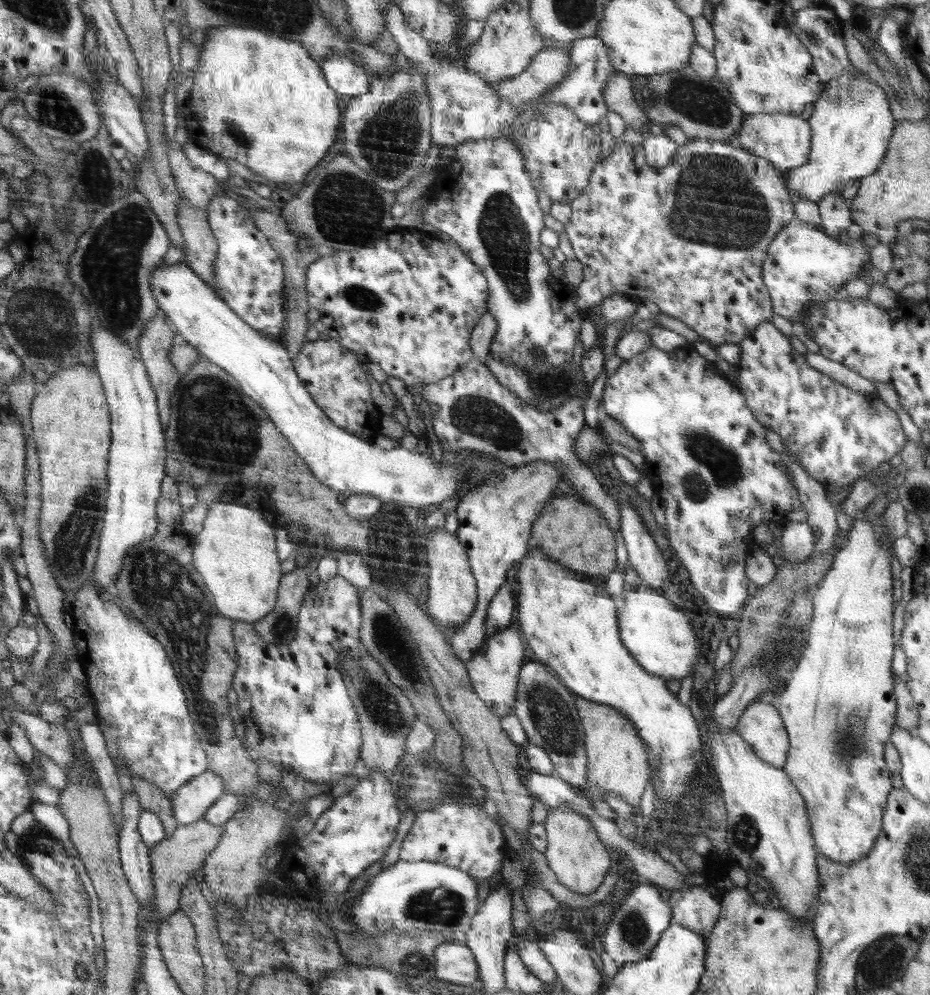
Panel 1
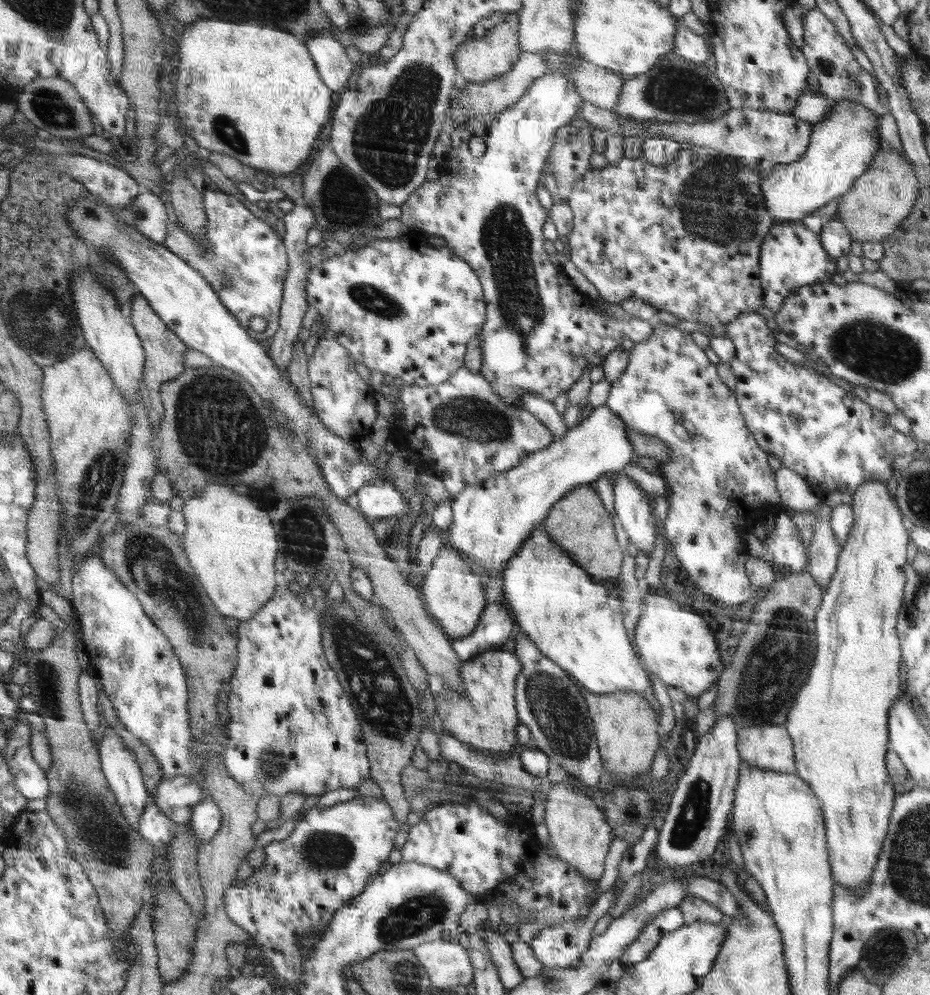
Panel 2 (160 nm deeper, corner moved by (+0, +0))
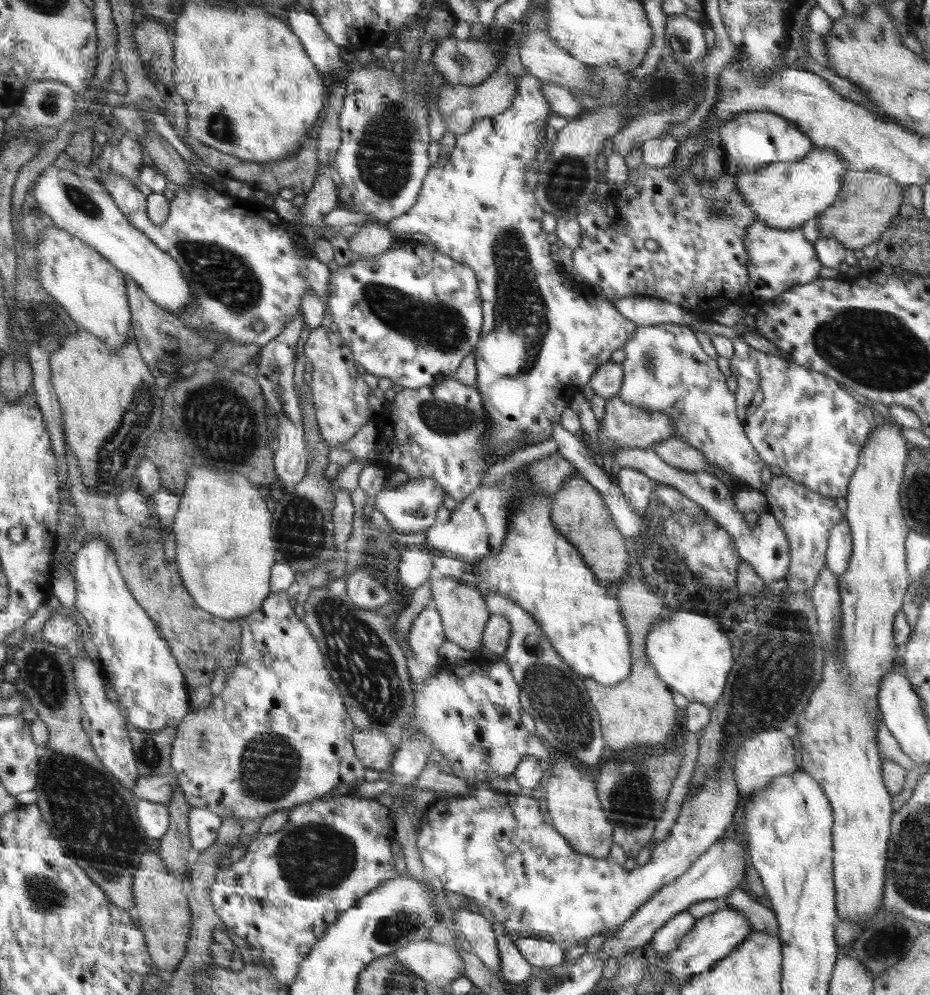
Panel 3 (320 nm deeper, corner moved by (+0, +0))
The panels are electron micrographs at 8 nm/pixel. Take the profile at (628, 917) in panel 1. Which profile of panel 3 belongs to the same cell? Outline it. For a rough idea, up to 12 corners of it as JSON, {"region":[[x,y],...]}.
{"region":[[679,913],[653,935],[650,950],[676,951],[697,921]]}

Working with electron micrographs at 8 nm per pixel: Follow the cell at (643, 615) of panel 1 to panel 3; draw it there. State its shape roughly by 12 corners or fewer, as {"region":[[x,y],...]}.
{"region":[[684,610],[651,626],[658,676],[711,710],[735,662],[714,620]]}

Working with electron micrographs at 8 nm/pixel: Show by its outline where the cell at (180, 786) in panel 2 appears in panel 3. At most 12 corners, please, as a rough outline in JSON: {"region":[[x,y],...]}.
{"region":[[173,773],[140,775],[133,796],[167,806]]}

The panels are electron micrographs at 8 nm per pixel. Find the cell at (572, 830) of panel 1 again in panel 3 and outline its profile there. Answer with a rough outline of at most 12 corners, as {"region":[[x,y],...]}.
{"region":[[557,757],[541,793],[551,825],[595,859],[612,848],[592,778]]}

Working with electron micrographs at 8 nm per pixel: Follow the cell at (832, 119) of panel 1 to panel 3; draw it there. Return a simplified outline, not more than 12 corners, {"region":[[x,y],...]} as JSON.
{"region":[[814,146],[756,171],[729,163],[757,220],[782,230],[824,213],[845,160]]}

